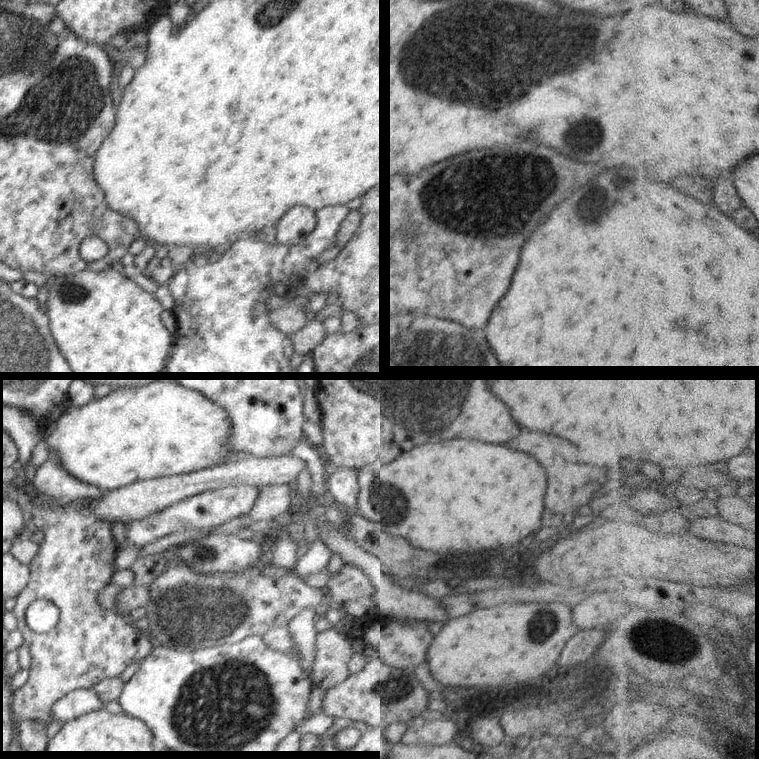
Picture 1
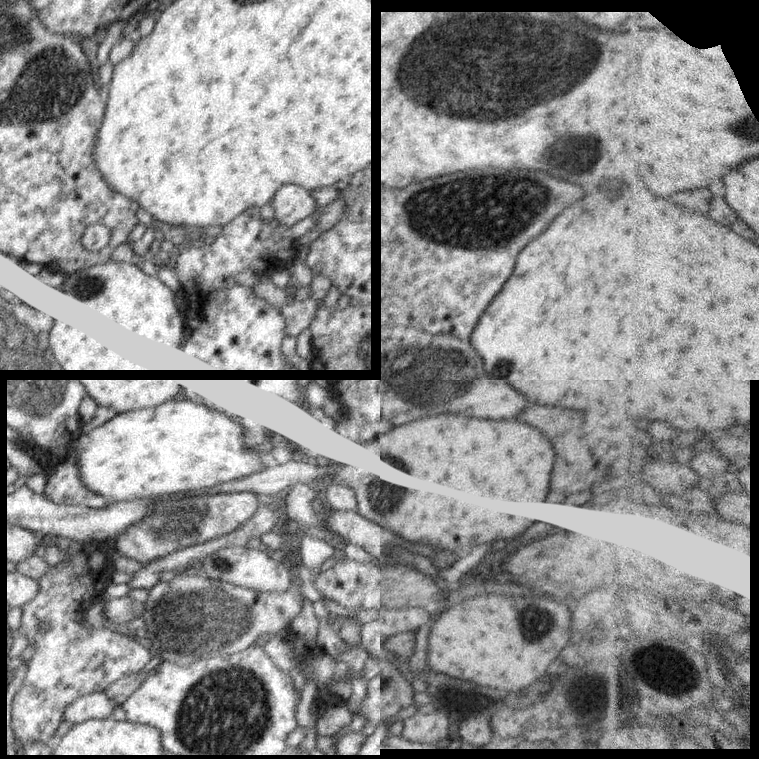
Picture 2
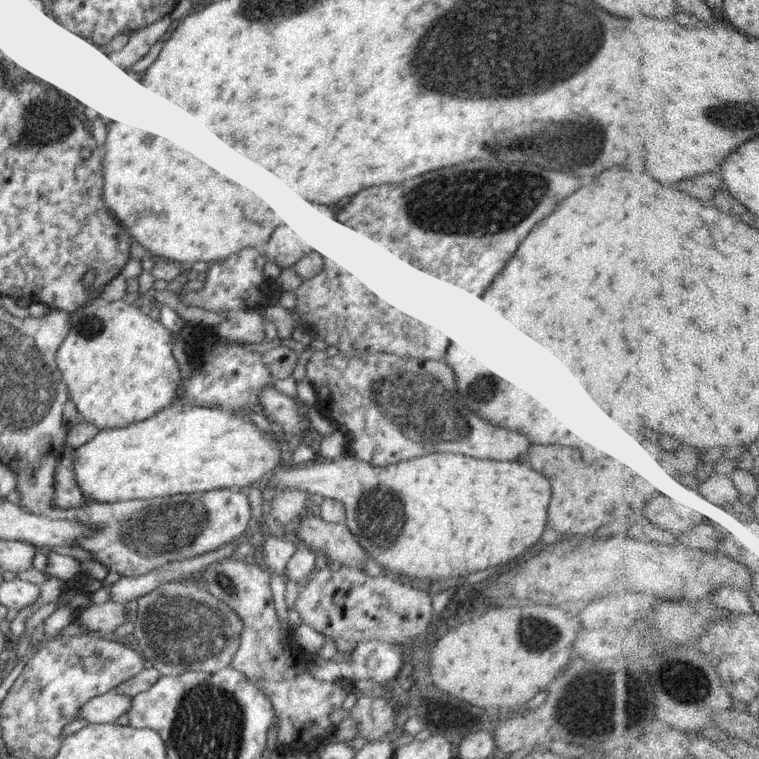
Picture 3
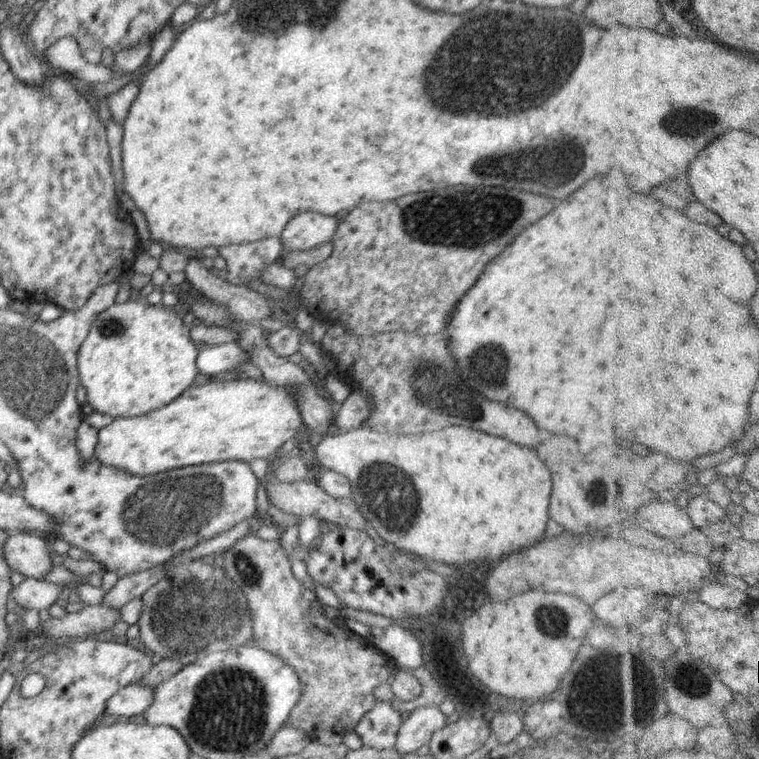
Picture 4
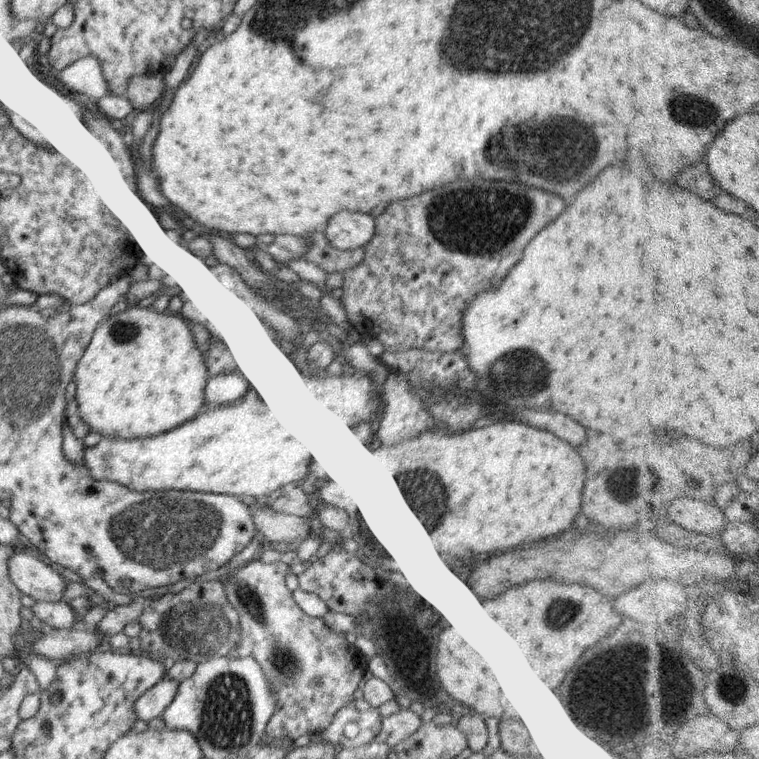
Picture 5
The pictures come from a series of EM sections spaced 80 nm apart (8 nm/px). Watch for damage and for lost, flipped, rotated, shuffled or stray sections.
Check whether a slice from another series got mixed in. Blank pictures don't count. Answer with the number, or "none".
none

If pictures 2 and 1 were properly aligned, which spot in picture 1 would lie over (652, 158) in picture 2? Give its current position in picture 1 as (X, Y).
(656, 142)

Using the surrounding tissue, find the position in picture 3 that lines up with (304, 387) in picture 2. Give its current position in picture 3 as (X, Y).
(284, 418)

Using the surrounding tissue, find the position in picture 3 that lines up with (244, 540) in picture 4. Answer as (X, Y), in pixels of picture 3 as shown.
(235, 566)

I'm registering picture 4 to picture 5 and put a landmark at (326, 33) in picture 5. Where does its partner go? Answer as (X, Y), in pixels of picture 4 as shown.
(317, 38)

